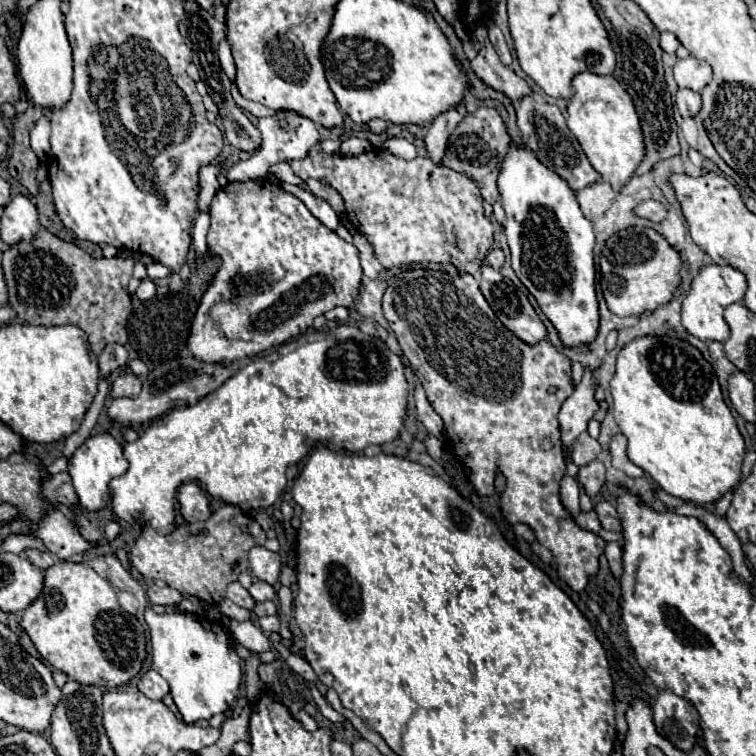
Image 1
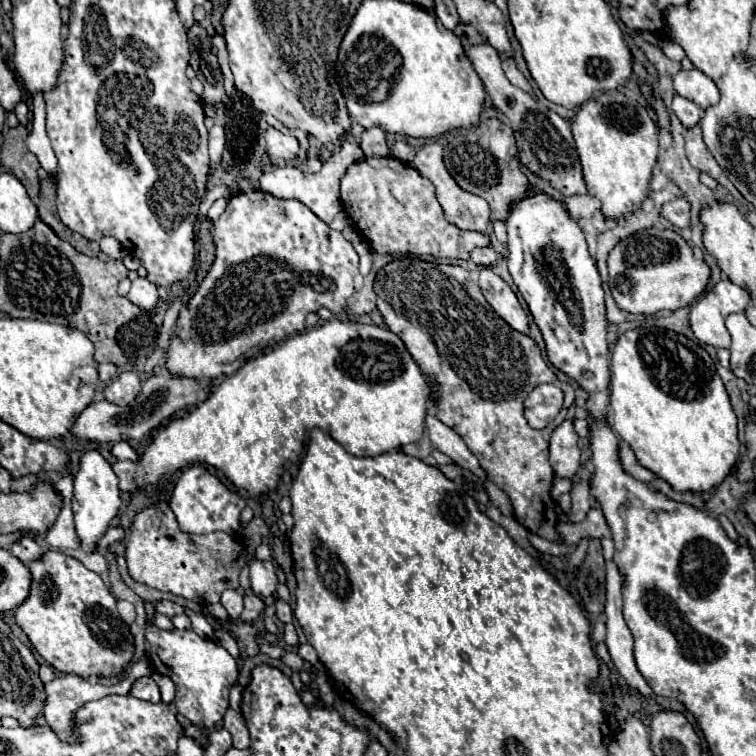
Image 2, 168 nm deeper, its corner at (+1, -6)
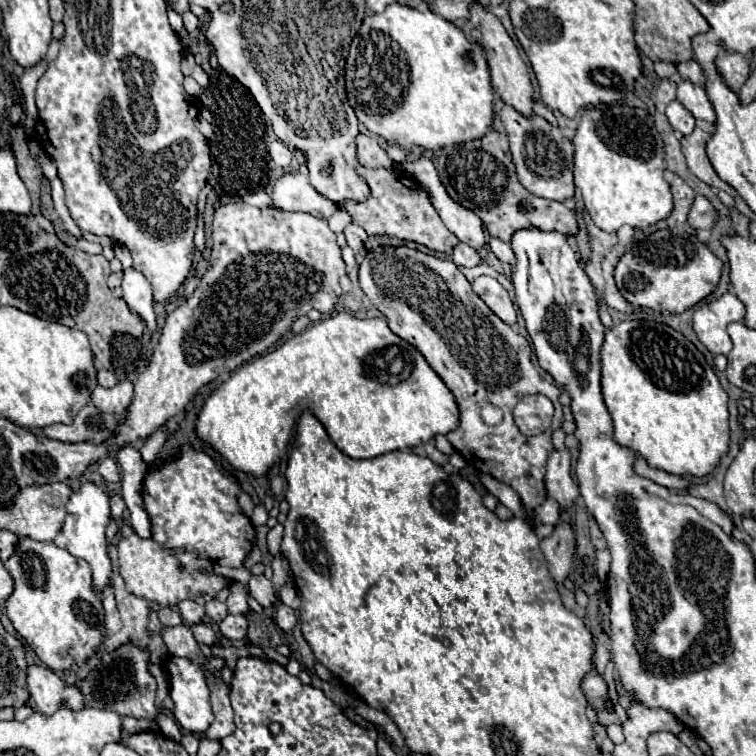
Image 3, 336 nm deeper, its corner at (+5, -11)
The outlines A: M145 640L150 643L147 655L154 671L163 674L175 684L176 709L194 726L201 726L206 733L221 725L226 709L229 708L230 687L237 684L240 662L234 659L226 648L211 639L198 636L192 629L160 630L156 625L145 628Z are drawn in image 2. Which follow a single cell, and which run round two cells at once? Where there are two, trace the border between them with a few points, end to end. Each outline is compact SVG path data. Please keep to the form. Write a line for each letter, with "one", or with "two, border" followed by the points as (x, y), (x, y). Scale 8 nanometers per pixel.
A: one

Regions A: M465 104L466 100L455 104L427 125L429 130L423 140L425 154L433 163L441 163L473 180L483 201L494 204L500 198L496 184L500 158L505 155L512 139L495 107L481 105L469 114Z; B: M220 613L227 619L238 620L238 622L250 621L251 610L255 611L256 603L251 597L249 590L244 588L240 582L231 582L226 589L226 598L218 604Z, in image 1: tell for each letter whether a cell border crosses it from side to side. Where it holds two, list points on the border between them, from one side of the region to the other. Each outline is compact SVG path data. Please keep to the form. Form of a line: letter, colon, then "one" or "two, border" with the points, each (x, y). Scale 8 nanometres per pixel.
A: two, border (467, 112), (448, 136), (441, 162)
B: two, border (226, 597), (238, 606), (249, 611)

